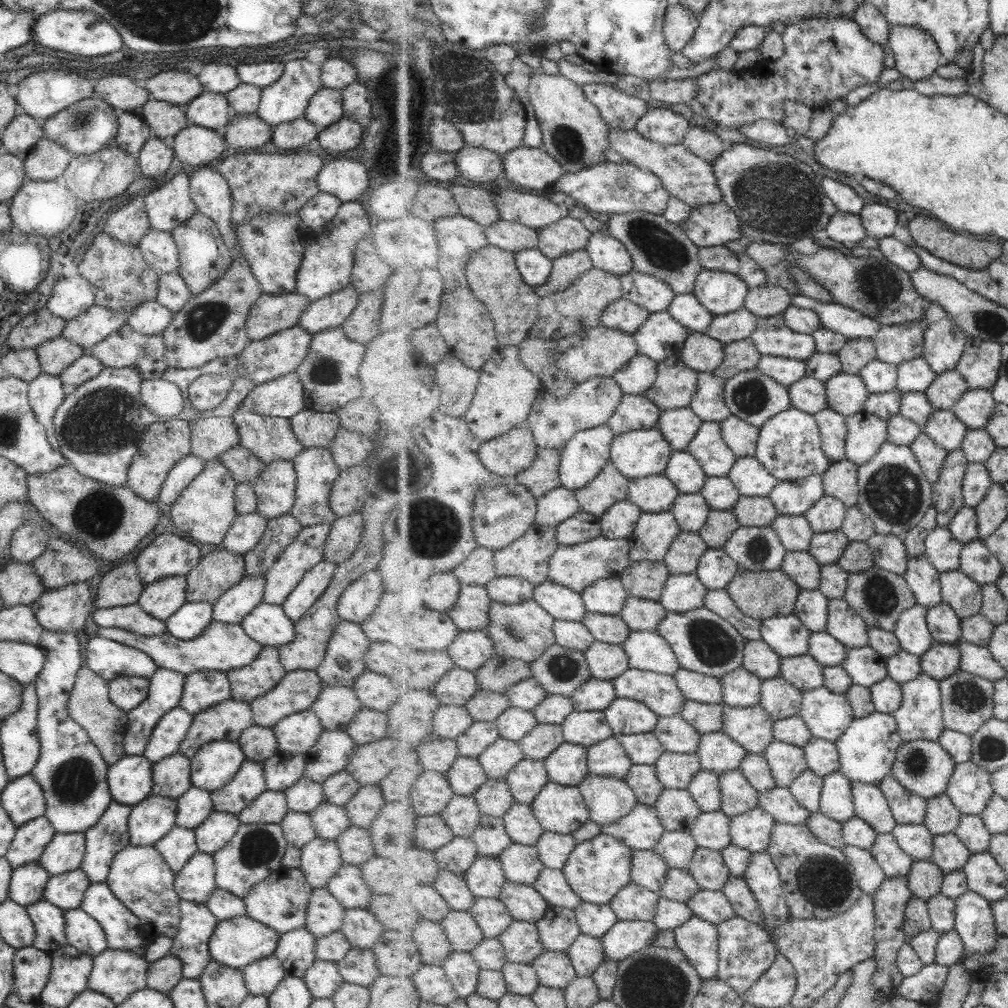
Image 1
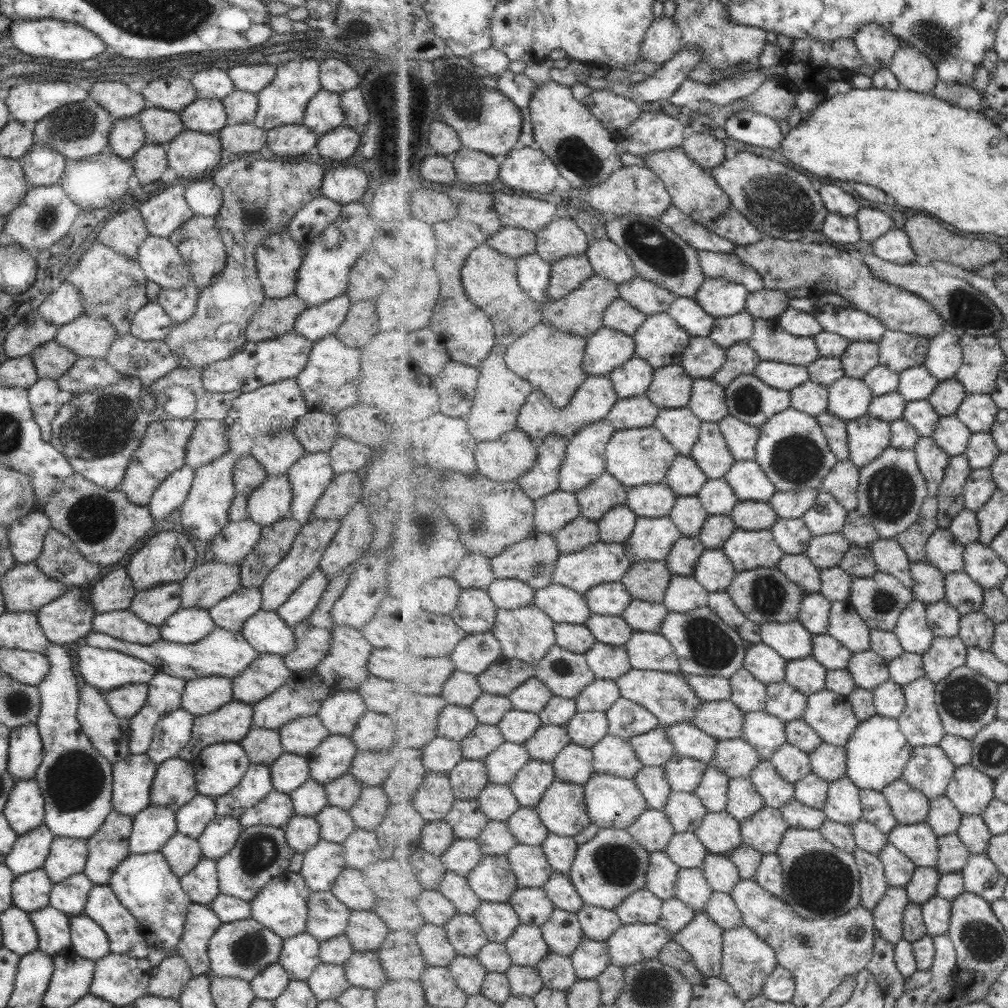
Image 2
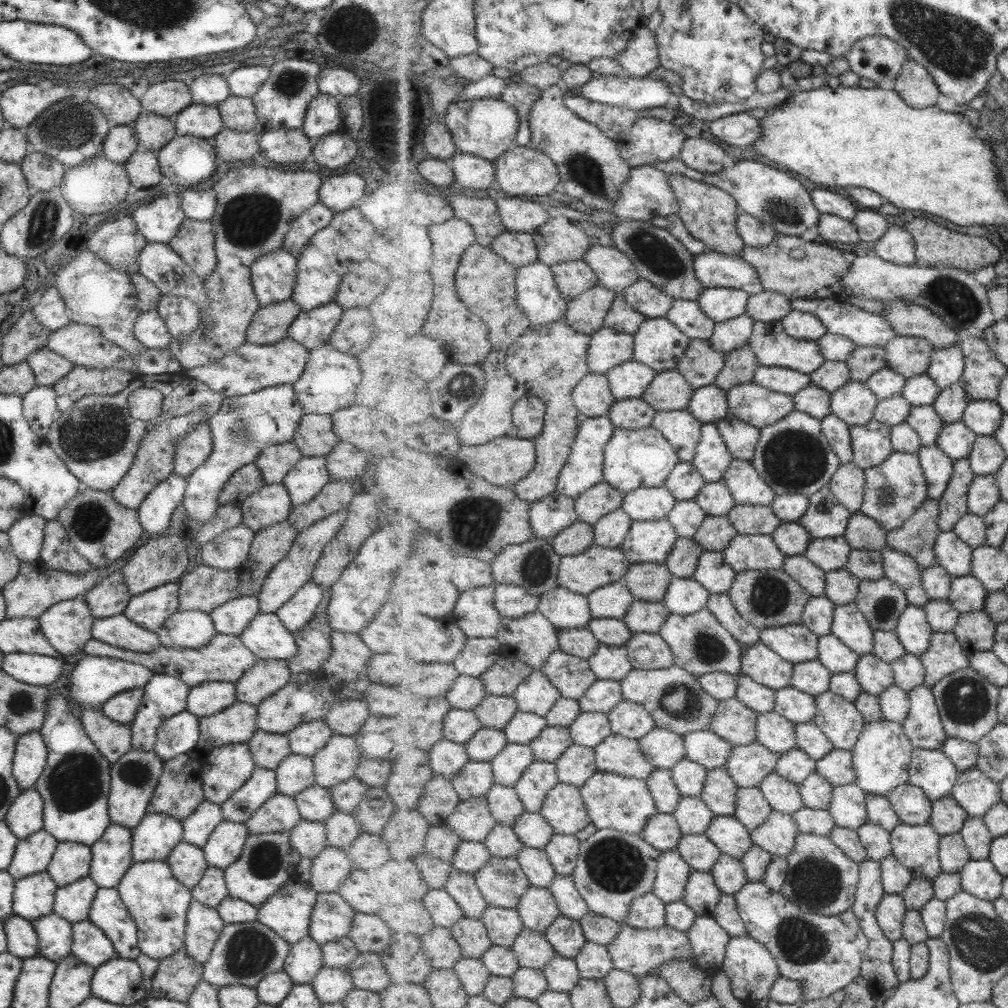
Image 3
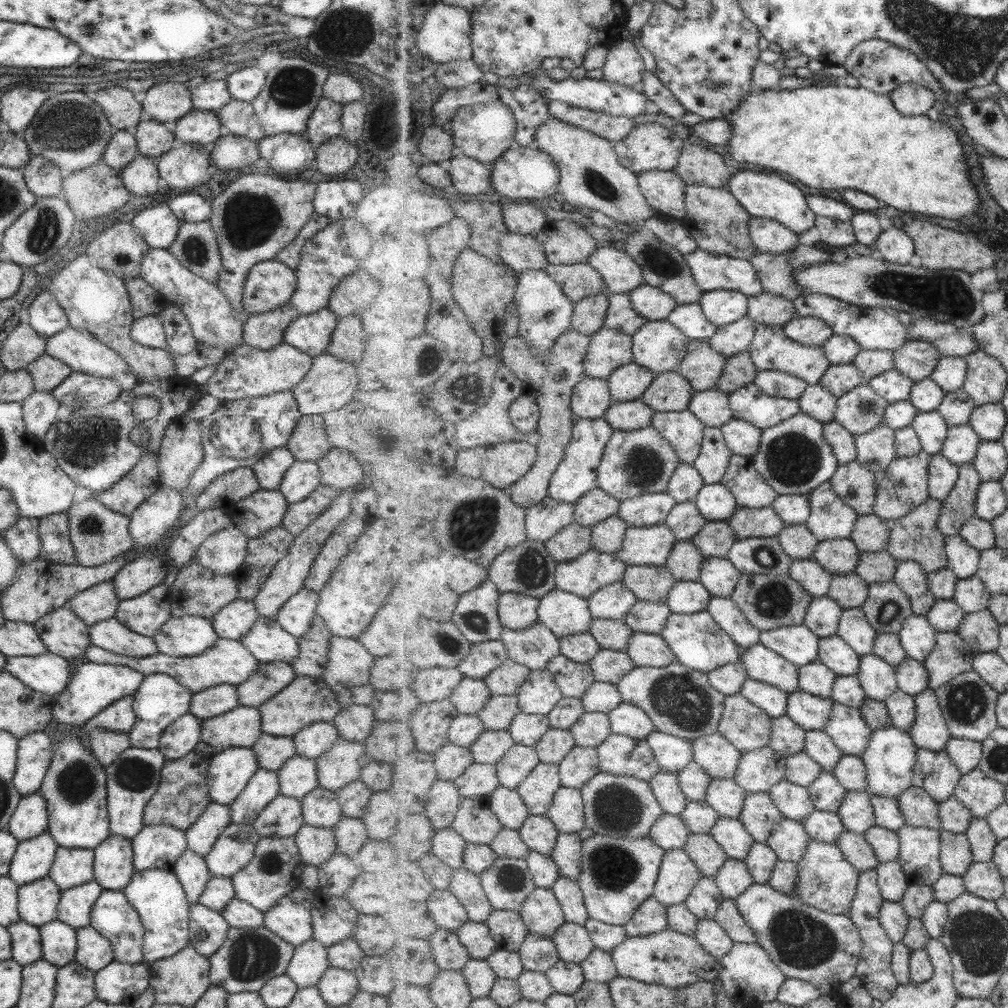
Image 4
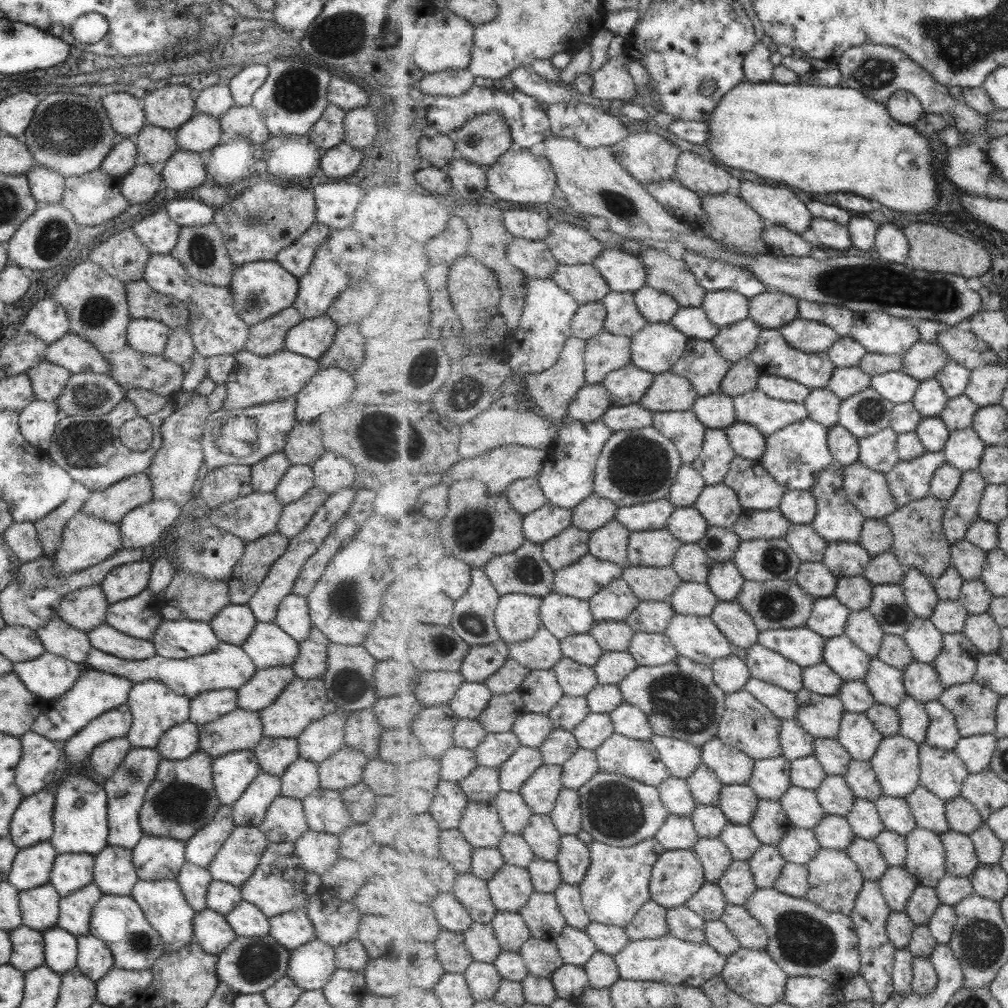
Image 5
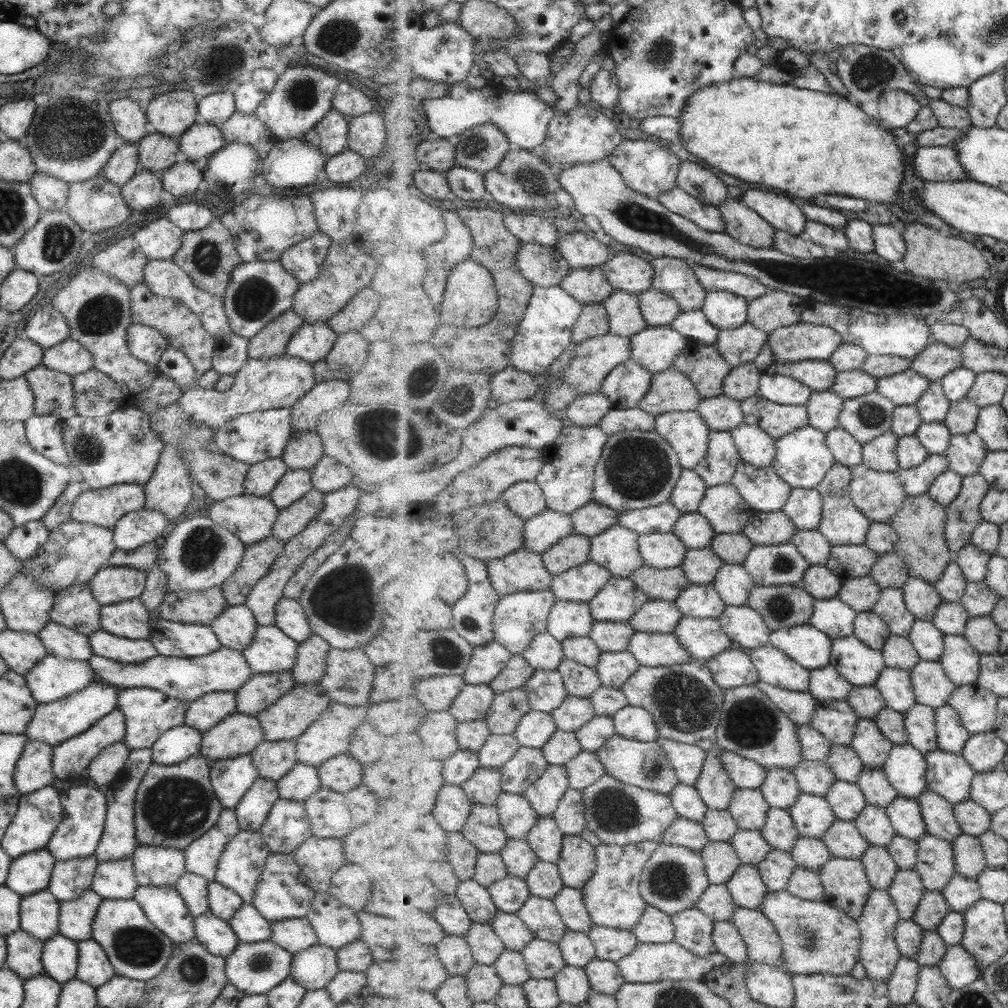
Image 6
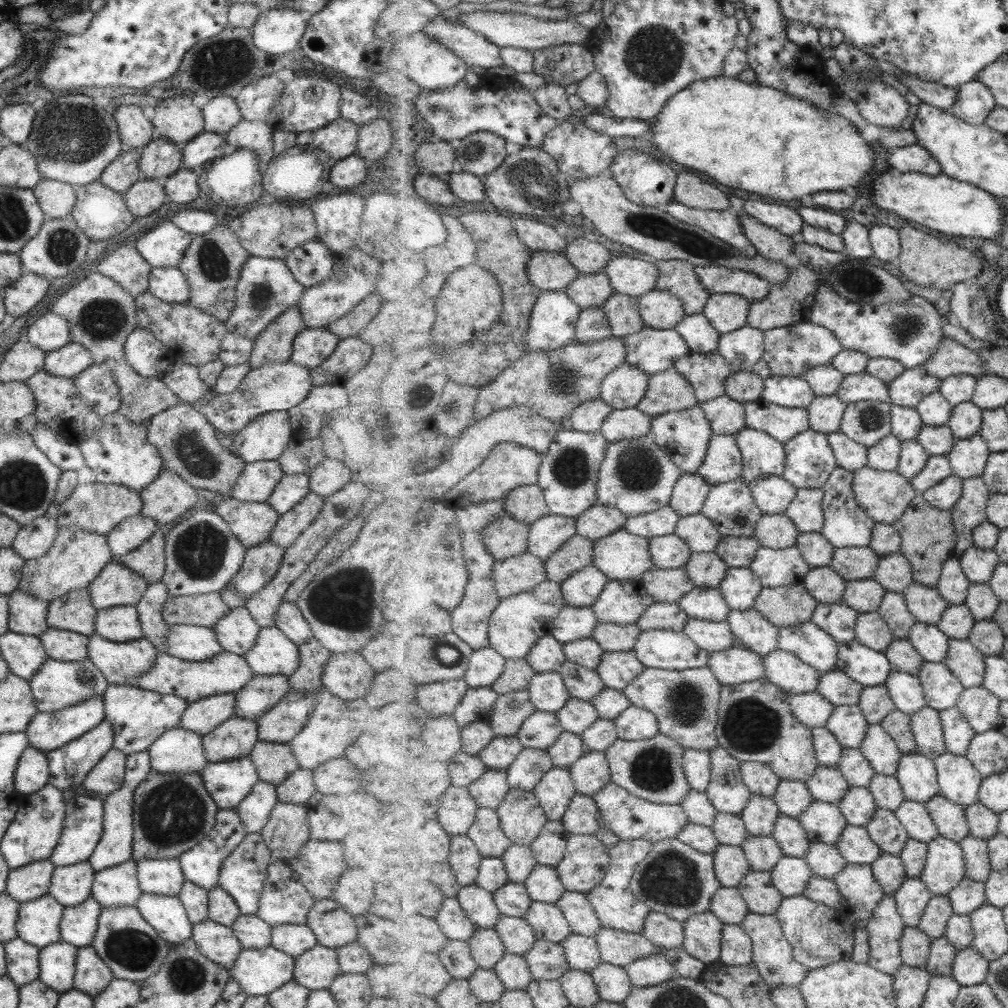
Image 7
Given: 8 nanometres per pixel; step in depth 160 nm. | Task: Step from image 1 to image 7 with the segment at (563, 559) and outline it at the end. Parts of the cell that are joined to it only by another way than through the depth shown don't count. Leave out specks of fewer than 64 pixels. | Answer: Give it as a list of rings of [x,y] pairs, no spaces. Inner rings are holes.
[[[595,565],[582,568],[561,583],[567,605],[589,607],[596,603],[609,578]]]

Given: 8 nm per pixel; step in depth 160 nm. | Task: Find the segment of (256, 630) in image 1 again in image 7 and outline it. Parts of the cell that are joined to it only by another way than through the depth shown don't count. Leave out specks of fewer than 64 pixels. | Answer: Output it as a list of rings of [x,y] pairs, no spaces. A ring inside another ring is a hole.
[[[275,626],[260,628],[255,644],[242,656],[255,676],[288,677],[297,670],[298,648]]]

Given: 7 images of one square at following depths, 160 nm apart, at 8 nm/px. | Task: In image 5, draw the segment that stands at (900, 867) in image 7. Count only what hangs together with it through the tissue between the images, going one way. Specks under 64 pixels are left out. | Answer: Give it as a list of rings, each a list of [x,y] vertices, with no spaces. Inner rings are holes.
[[[856,837],[847,852],[858,864],[866,880],[879,881],[890,867],[874,840]]]

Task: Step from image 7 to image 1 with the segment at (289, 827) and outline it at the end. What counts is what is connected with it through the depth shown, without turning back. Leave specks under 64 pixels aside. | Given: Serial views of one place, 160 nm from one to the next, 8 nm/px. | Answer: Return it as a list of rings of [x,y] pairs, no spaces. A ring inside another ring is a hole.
[[[265,789],[236,817],[239,824],[279,824],[287,811],[285,795],[281,791]]]

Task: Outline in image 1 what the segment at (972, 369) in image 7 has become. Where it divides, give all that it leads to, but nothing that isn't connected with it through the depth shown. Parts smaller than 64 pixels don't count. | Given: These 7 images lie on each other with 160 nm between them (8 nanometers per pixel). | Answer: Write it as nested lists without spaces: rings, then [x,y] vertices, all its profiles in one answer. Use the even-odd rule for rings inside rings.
[[[925,318],[893,326],[882,325],[880,332],[872,337],[877,359],[899,365],[906,360],[922,357],[929,325]]]

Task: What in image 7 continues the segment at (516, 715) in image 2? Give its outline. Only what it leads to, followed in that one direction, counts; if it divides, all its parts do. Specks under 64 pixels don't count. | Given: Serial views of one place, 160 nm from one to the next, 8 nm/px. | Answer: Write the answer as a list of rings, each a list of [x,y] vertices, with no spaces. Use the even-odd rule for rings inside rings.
[[[536,710],[516,735],[527,748],[547,750],[560,739],[564,731],[558,718],[556,713]]]

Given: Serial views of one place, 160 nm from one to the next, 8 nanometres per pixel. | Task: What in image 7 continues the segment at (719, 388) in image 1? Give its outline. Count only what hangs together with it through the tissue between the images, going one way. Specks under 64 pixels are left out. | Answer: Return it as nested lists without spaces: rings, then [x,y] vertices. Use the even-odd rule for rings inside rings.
[[[727,394],[699,405],[711,421],[715,434],[736,435],[748,428],[744,403]]]

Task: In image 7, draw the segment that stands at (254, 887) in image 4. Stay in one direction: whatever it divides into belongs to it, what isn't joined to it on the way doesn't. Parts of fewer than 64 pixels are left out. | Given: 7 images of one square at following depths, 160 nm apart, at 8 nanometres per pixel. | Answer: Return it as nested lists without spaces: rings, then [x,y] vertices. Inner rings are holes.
[[[281,859],[273,860],[267,867],[256,916],[269,927],[281,924],[305,925],[306,916],[313,906],[311,895],[303,888],[301,883],[291,878],[291,873],[292,870]]]

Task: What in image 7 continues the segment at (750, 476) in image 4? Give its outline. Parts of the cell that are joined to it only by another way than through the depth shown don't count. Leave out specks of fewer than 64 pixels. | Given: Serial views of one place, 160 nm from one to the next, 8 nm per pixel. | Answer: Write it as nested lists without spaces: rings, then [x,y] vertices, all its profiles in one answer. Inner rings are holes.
[[[767,475],[751,483],[753,498],[765,515],[783,515],[797,497],[798,488],[784,477]]]

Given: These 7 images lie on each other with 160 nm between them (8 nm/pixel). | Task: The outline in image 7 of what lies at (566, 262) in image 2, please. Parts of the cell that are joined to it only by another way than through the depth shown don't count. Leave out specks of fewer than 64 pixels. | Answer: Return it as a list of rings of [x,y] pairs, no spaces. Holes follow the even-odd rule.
[[[605,272],[587,275],[581,273],[580,278],[570,284],[566,291],[582,309],[603,307],[615,294],[612,281]]]

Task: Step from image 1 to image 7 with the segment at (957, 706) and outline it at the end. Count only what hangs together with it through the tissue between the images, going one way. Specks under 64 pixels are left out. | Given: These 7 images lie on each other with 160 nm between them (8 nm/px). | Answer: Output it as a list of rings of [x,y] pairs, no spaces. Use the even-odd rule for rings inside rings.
[[[981,685],[965,688],[958,707],[976,732],[984,733],[999,722],[1001,703],[1000,697]]]

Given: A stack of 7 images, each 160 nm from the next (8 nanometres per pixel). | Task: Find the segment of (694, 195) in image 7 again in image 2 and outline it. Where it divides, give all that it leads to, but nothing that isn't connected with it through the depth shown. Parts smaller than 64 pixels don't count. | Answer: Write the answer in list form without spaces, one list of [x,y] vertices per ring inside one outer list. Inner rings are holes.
[[[695,132],[687,135],[682,147],[693,160],[709,170],[720,166],[725,160],[725,144],[721,139],[707,133]]]

